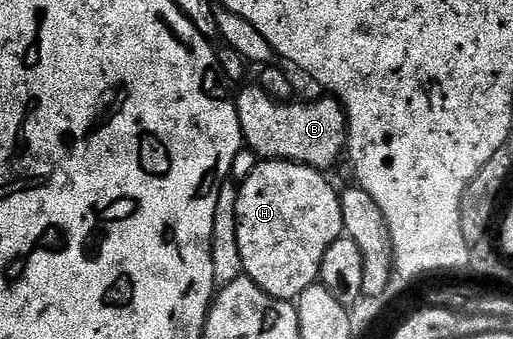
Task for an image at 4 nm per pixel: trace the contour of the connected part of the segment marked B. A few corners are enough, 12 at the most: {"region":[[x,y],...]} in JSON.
{"region":[[236,93],[245,148],[330,171],[346,115],[329,95]]}

